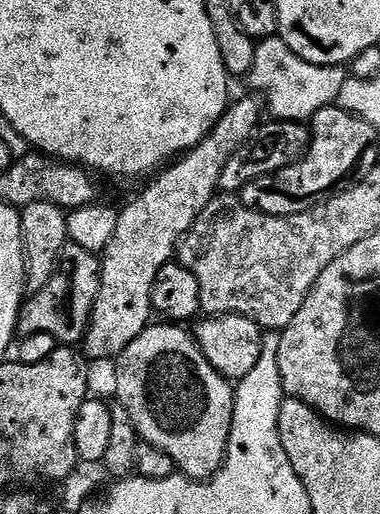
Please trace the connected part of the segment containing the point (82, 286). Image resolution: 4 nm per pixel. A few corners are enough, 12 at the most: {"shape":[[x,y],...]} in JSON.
{"shape":[[72,241],[21,304],[17,335],[77,345],[101,288],[101,261]]}

